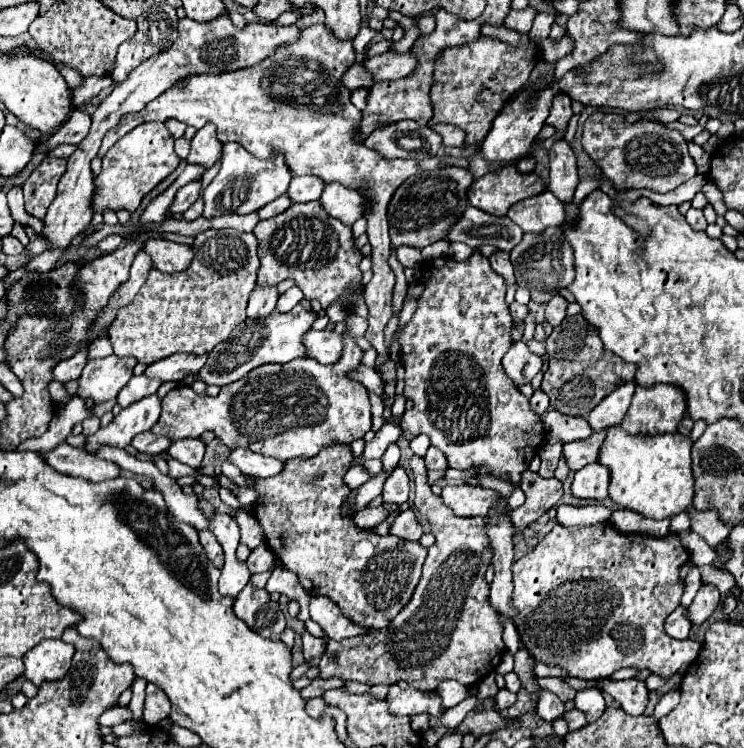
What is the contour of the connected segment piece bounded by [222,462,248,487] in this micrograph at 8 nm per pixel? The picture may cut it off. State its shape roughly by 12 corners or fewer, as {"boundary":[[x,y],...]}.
{"boundary":[[224,462],[222,473],[240,487],[248,487],[245,475]]}

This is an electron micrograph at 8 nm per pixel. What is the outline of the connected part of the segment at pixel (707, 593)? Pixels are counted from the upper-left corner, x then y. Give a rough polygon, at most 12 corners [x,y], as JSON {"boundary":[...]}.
{"boundary":[[702,584],[686,608],[692,626],[702,626],[718,606],[718,588]]}

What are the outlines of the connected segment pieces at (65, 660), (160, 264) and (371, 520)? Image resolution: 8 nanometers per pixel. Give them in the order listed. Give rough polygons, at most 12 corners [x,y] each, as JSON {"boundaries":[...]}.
{"boundaries":[[[42,640],[26,652],[26,680],[36,688],[70,670],[74,648]],[[148,240],[144,250],[162,272],[182,272],[194,258],[190,246]],[[398,506],[364,508],[354,514],[358,528],[380,524]]]}

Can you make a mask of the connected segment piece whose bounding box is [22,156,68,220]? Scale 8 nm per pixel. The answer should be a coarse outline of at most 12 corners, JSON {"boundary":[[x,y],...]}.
{"boundary":[[44,156],[24,182],[26,212],[44,218],[68,158]]}

